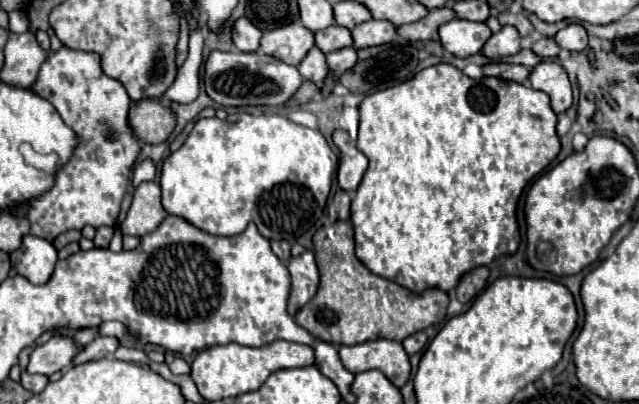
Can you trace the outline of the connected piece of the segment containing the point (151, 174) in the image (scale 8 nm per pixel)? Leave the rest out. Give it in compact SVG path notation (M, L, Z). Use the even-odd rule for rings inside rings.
M144 159L140 165L136 165L132 175L132 185L138 187L144 181L154 181L156 177L156 163L152 159Z

